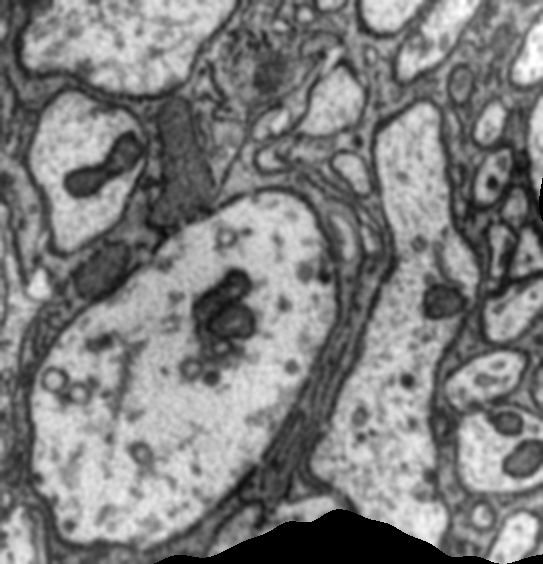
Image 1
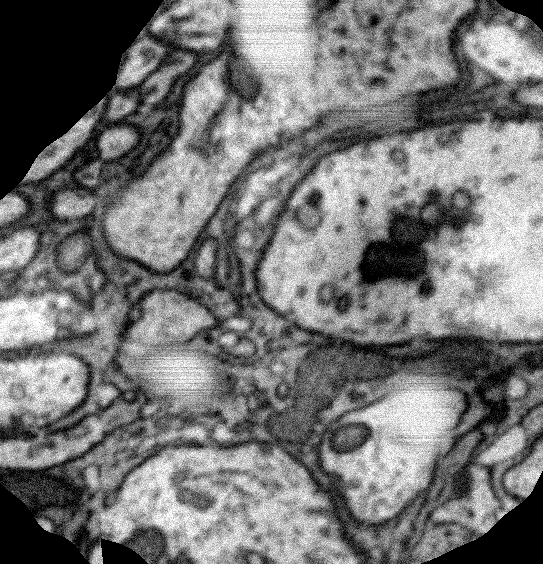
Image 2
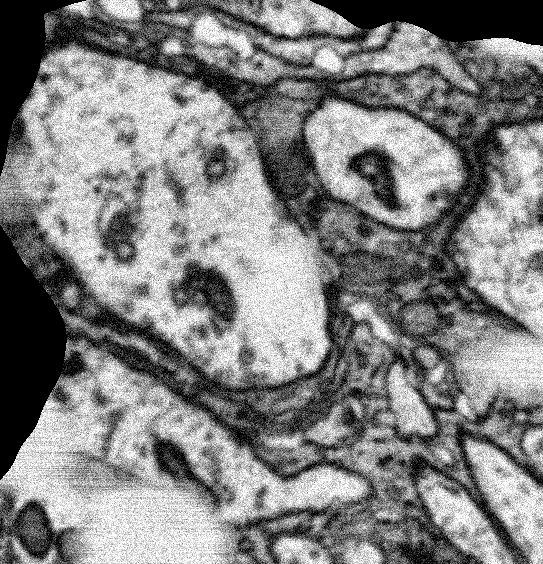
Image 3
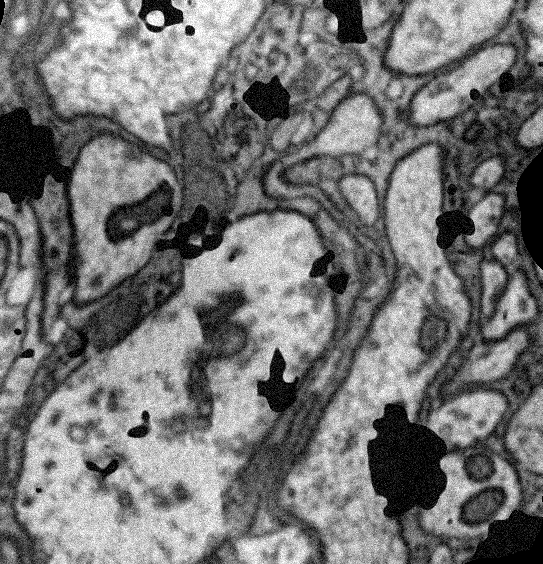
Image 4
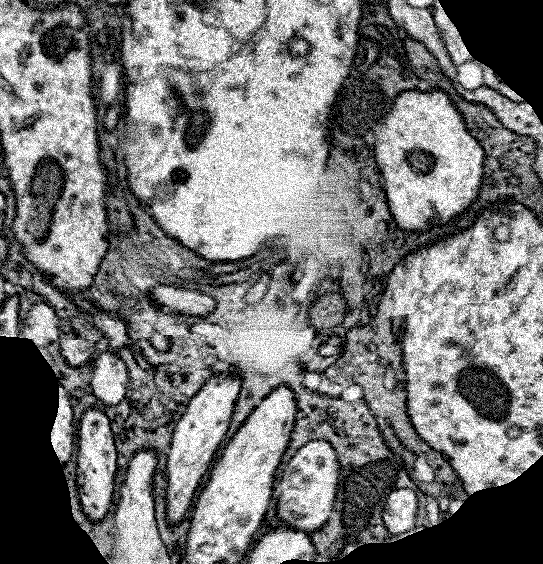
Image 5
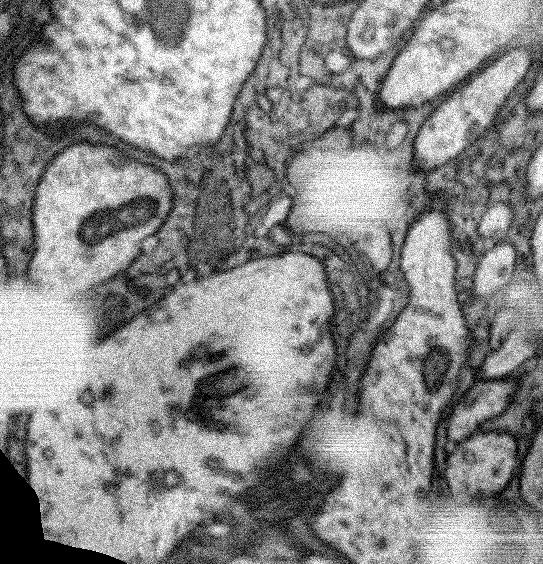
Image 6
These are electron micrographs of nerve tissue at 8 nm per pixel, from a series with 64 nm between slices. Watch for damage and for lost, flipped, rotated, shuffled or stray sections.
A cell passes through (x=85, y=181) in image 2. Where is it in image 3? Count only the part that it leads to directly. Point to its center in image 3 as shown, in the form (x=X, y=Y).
(x=310, y=561)

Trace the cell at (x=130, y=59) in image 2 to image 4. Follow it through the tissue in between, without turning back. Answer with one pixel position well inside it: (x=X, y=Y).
(x=520, y=305)

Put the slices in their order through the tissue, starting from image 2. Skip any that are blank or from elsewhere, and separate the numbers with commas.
2, 1, 4, 6, 3, 5

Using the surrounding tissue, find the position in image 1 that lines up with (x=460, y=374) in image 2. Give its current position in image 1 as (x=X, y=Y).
(x=91, y=259)

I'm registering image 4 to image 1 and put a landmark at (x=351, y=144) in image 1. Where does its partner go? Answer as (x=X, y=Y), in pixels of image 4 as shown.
(x=366, y=166)

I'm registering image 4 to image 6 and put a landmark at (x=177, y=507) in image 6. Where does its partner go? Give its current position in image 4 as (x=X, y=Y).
(x=191, y=529)

